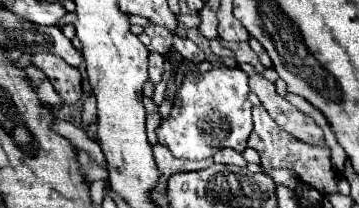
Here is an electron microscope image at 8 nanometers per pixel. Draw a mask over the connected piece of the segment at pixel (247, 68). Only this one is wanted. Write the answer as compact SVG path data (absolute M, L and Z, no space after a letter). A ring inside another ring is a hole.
M243 63L237 65L249 75L249 87L251 91L261 99L261 105L269 111L269 115L277 121L279 127L283 127L293 137L311 143L311 145L325 145L321 127L303 111L295 109L285 97L281 97L271 81L267 81L261 73L257 73L251 65Z

